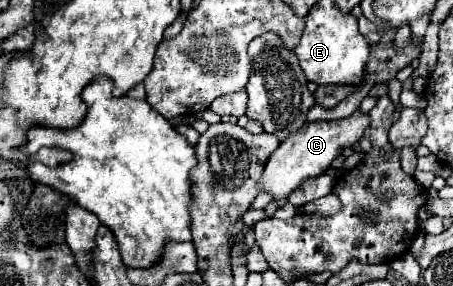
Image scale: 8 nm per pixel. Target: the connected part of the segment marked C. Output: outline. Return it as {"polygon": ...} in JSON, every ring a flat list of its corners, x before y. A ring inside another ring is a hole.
{"polygon":[[355,111,353,115,349,115,345,119,305,123,299,131,291,133,279,145,279,149,271,155,269,163,265,165,263,177,261,177,261,189,271,191,275,201,285,199,303,179,321,175,331,165,331,161,341,155,341,151,345,147,351,147,353,143,357,143,363,137,367,127,369,127,369,115,361,113,361,111]]}

